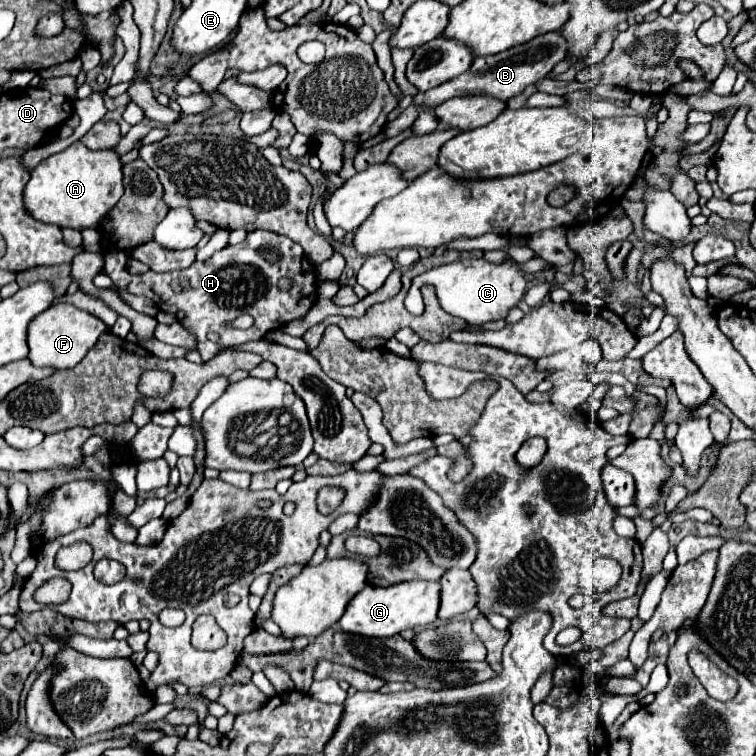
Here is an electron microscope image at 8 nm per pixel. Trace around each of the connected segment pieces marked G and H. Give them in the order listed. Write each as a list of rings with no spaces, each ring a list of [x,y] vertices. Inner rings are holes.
[[[404,581],[390,587],[366,585],[346,607],[338,627],[344,633],[356,633],[362,637],[392,637],[404,629],[424,627],[436,621],[440,603],[440,583],[438,581]]]
[[[252,231],[248,233],[248,241],[238,245],[228,245],[222,251],[214,253],[208,261],[194,261],[188,269],[172,271],[172,273],[154,273],[148,271],[144,275],[132,275],[126,269],[126,253],[124,251],[108,251],[104,253],[104,273],[114,281],[118,289],[124,289],[132,295],[144,295],[152,299],[162,311],[172,311],[182,327],[196,337],[196,349],[204,361],[212,359],[220,345],[234,345],[262,339],[264,333],[274,331],[288,321],[302,319],[312,303],[316,301],[316,269],[306,261],[302,247],[288,237],[270,231]],[[262,249],[278,251],[278,261],[268,261],[262,255]],[[290,279],[290,291],[280,291],[278,281]],[[248,313],[254,319],[250,329],[224,331],[222,323],[232,321],[234,317]],[[214,331],[220,335],[220,343],[212,343],[208,333]]]

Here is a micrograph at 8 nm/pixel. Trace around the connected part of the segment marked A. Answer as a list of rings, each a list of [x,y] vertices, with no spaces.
[[[74,141],[68,149],[50,155],[32,171],[32,177],[24,189],[24,205],[28,213],[42,223],[82,231],[86,227],[98,227],[98,221],[110,213],[122,193],[124,183],[118,155],[112,149],[90,151],[80,141]]]

